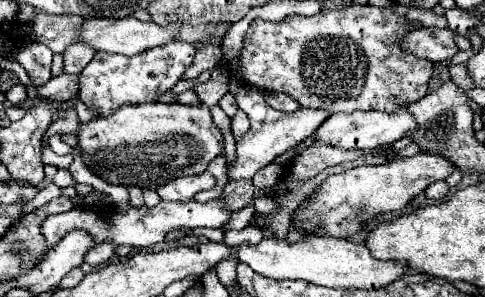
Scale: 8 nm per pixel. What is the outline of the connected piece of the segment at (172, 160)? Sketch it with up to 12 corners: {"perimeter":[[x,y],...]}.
{"perimeter":[[206,104],[80,124],[86,166],[158,190],[224,152]]}

